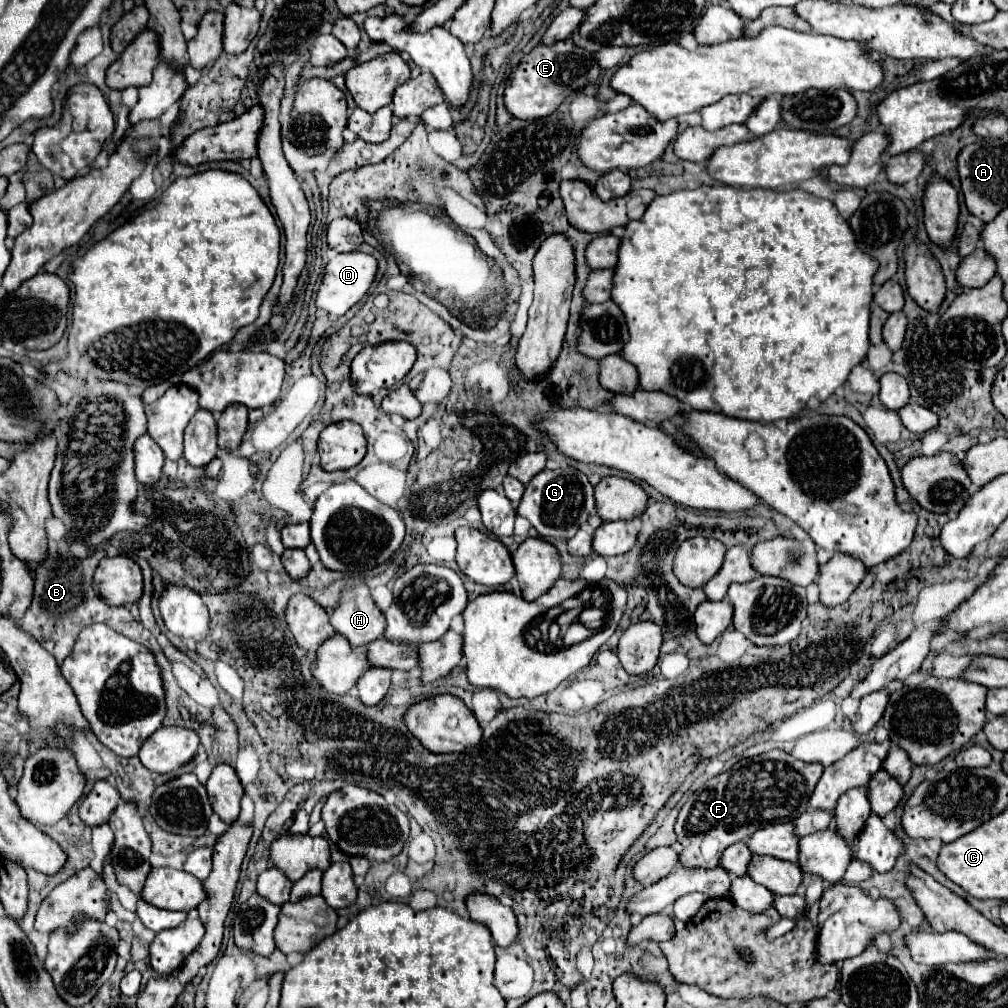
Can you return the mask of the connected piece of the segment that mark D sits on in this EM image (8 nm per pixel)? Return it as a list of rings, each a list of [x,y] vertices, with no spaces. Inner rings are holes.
[[[347,252],[347,254],[333,256],[327,262],[325,276],[323,276],[323,282],[319,286],[315,306],[319,310],[325,310],[331,316],[343,316],[351,306],[355,306],[365,296],[365,292],[369,290],[373,278],[375,278],[375,272],[377,272],[377,260],[369,254]]]

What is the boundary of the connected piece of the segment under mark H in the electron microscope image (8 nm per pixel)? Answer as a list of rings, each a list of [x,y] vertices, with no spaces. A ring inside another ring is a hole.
[[[357,584],[341,592],[341,600],[331,614],[331,624],[351,646],[363,646],[383,636],[385,616],[373,602],[369,588]]]

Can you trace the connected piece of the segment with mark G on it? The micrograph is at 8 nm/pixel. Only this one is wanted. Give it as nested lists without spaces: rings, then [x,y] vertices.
[[[573,466],[557,468],[557,470],[543,470],[539,472],[529,484],[517,508],[517,514],[527,518],[531,526],[543,538],[571,538],[581,524],[587,522],[589,514],[595,510],[593,486],[589,484],[587,476]]]

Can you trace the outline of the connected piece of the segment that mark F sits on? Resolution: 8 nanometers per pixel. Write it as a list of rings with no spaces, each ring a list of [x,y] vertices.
[[[771,750],[749,760],[739,760],[731,770],[707,780],[687,798],[675,822],[677,844],[681,844],[679,866],[711,870],[719,864],[719,854],[727,846],[745,840],[747,834],[767,824],[799,818],[821,774],[821,764],[807,764],[783,750]]]

